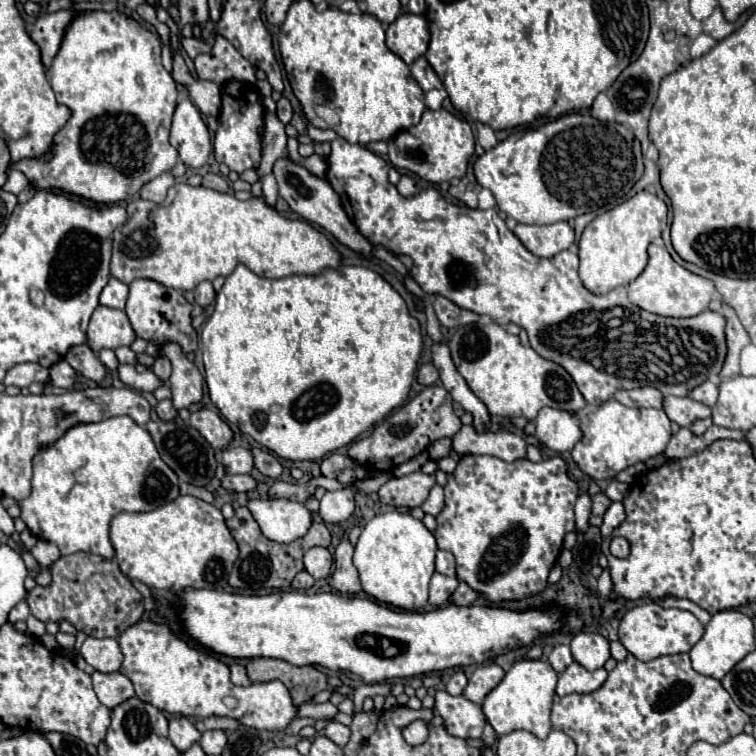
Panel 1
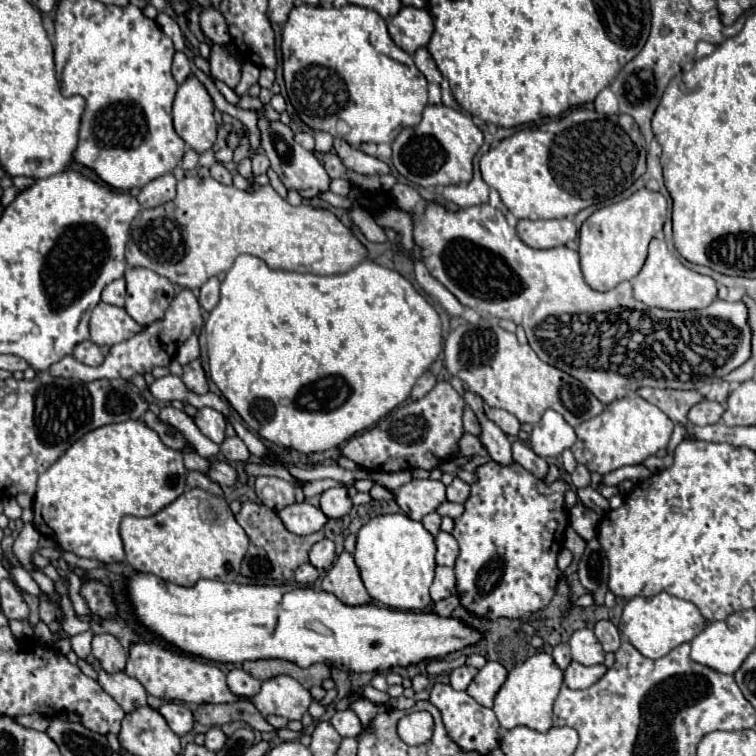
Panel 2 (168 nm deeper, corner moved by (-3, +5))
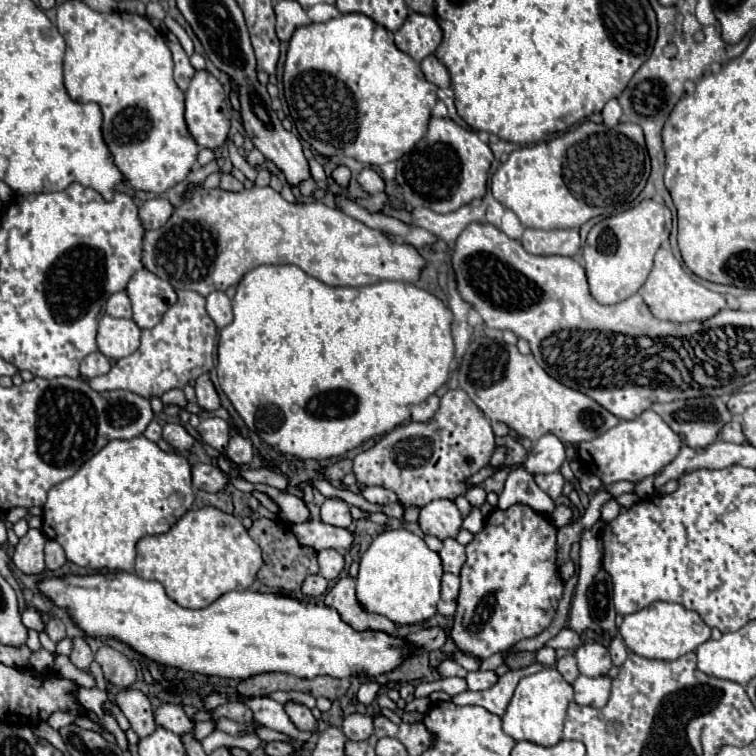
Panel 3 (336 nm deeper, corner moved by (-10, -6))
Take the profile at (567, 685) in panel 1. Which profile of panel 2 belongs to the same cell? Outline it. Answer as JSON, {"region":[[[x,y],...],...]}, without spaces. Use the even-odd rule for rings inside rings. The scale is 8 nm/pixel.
{"region":[[[571,662],[565,668],[565,684],[569,688],[589,688],[593,686],[603,674],[607,672],[607,668],[603,664],[599,666],[583,666],[579,662]]]}

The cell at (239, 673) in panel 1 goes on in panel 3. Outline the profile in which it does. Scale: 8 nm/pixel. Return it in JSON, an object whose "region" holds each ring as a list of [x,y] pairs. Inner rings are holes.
{"region":[[[252,697],[250,701],[246,701],[246,705],[254,711],[254,717],[262,725],[266,725],[266,727],[270,727],[274,731],[280,731],[280,733],[284,733],[288,737],[294,737],[294,739],[301,741],[308,741],[312,735],[310,732],[298,731],[294,727],[294,723],[290,721],[288,713],[284,711],[284,705],[270,699],[270,697]]]}

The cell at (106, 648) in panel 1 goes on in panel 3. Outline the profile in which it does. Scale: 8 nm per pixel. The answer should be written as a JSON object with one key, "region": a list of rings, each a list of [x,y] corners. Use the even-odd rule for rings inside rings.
{"region":[[[104,645],[104,647],[98,649],[98,653],[96,653],[94,659],[102,665],[106,681],[112,683],[112,685],[116,685],[118,689],[128,689],[136,681],[136,667],[120,651]]]}

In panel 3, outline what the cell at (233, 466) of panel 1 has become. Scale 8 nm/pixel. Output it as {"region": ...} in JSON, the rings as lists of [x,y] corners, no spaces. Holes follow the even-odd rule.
{"region":[[[236,433],[230,437],[230,443],[228,443],[228,449],[226,449],[226,457],[238,465],[248,465],[254,457],[254,449],[252,449],[252,443],[246,435],[242,433]]]}

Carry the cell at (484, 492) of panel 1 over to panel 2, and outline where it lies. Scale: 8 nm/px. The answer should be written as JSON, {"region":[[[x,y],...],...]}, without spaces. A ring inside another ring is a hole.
{"region":[[[489,460],[475,470],[477,482],[471,484],[471,494],[465,500],[465,512],[455,518],[453,538],[459,542],[459,556],[455,562],[457,590],[461,604],[491,620],[499,616],[527,618],[533,612],[545,608],[555,596],[561,570],[557,568],[557,554],[563,548],[565,528],[569,524],[569,512],[565,508],[565,492],[571,488],[565,480],[545,484],[545,480],[527,472],[517,462],[499,464]]]}

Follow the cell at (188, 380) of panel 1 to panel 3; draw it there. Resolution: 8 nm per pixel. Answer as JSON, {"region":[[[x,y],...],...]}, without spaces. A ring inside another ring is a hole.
{"region":[[[206,373],[196,379],[196,403],[204,411],[216,411],[220,407],[220,397]]]}

